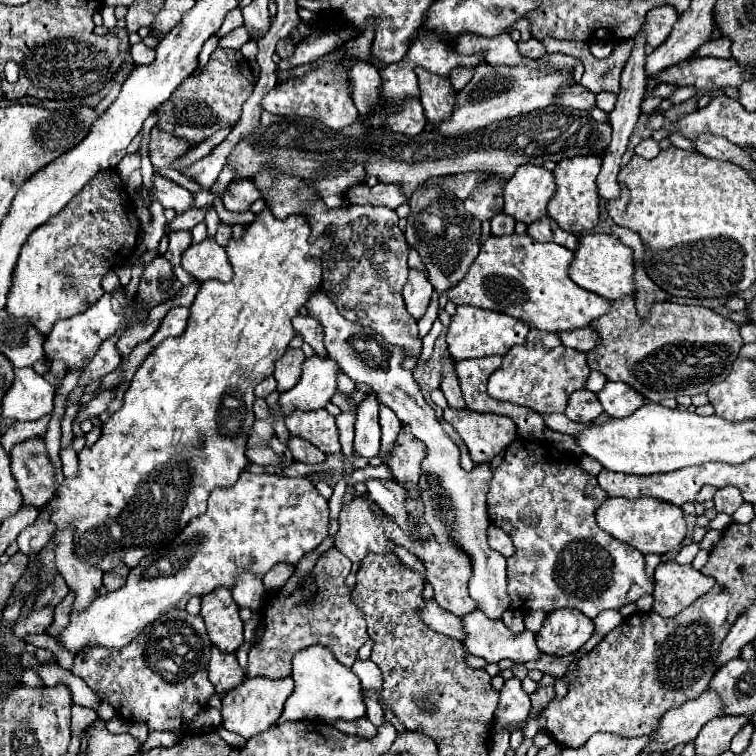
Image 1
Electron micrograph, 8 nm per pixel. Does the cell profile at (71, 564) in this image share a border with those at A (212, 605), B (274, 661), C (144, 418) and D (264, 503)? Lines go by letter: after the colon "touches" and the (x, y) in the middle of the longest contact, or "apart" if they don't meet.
A: apart
B: apart
C: touches (75, 550)
D: touches (87, 606)

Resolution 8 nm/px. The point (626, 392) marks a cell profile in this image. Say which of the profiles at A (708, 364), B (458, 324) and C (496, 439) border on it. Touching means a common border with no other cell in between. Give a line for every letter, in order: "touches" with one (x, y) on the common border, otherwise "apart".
A: touches (630, 386)
B: apart
C: apart

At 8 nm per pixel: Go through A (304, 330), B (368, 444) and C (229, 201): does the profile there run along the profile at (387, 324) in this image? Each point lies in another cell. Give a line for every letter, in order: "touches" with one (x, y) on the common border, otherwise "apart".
A: apart
B: apart
C: touches (257, 187)

